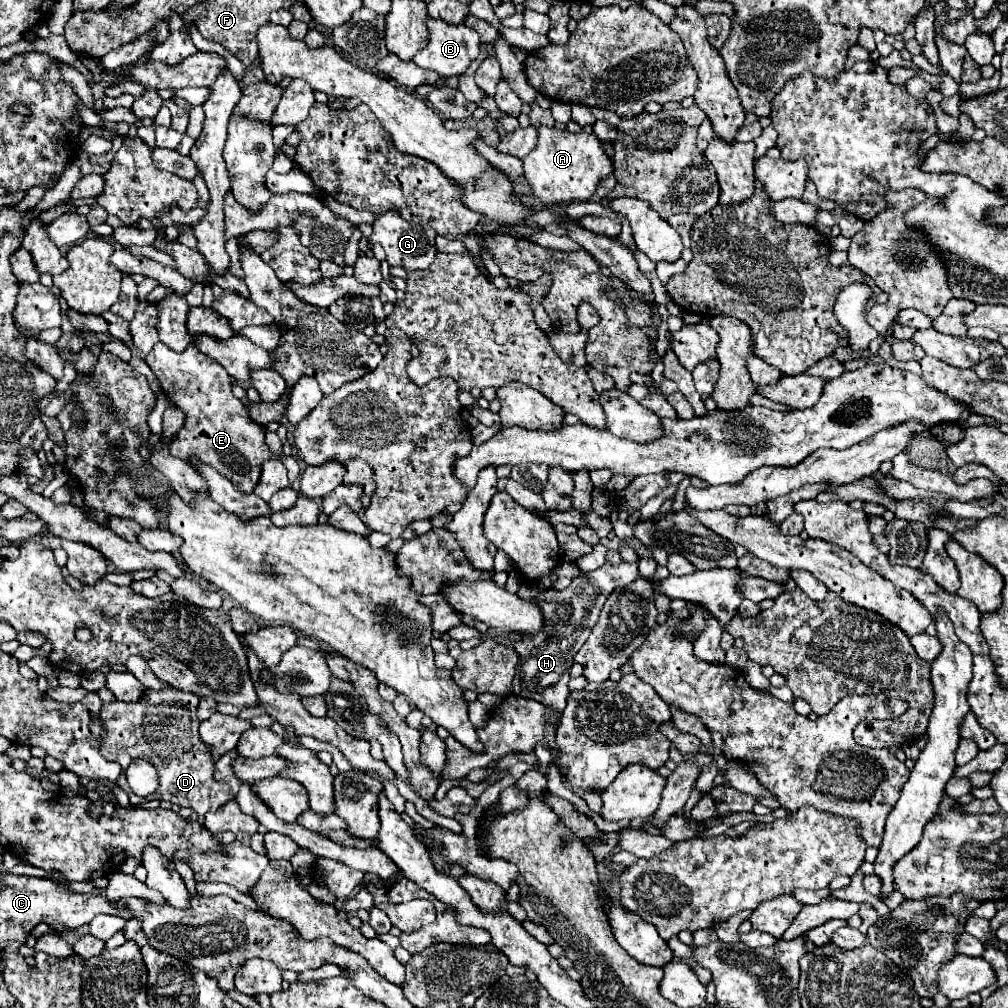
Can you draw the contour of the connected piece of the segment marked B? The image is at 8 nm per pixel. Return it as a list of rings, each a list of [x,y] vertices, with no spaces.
[[[427,18],[427,28],[429,28],[429,44],[417,52],[415,56],[415,64],[425,68],[425,70],[433,70],[433,72],[441,72],[443,78],[447,76],[461,76],[465,74],[465,70],[469,68],[469,64],[479,56],[479,34],[469,28],[469,26],[451,26],[451,24],[443,24],[441,20],[431,20]]]

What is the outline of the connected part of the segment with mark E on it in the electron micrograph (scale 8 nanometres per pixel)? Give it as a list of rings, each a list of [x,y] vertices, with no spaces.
[[[163,342],[153,346],[153,350],[145,356],[145,362],[159,378],[165,396],[187,414],[187,422],[171,442],[171,454],[187,460],[187,456],[195,452],[199,460],[211,464],[243,494],[251,494],[259,480],[261,464],[275,456],[265,444],[265,428],[255,424],[241,400],[233,396],[233,382],[227,370],[219,362],[201,354],[195,346],[187,346],[185,352],[177,354]]]

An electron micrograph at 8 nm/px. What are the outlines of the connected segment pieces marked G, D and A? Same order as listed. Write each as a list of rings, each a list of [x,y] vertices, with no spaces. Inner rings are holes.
[[[397,210],[385,212],[385,214],[377,214],[375,222],[373,222],[373,234],[369,236],[371,244],[379,242],[387,254],[387,262],[391,266],[403,266],[405,270],[411,268],[427,268],[431,264],[431,260],[435,258],[435,236],[437,232],[427,226],[427,224],[411,224],[407,220],[403,220]]]
[[[167,688],[161,692],[147,690],[147,696],[139,704],[113,702],[103,706],[103,726],[107,728],[103,736],[103,756],[107,760],[119,762],[125,770],[133,758],[147,760],[155,766],[159,776],[159,788],[149,796],[155,800],[167,800],[177,806],[193,808],[199,816],[217,810],[233,796],[225,782],[213,780],[215,764],[207,752],[207,744],[199,740],[199,720],[195,716],[199,698],[177,688]],[[149,694],[169,694],[167,702],[157,706],[149,704]]]
[[[539,126],[539,142],[537,148],[527,154],[523,158],[523,176],[531,188],[531,194],[541,200],[545,206],[553,206],[559,202],[569,202],[569,200],[589,200],[595,194],[595,188],[599,184],[599,180],[603,180],[607,174],[613,172],[613,164],[611,158],[603,152],[601,148],[601,140],[595,134],[587,134],[587,132],[579,132],[573,134],[569,130],[559,130],[559,128],[547,128],[547,126]]]

